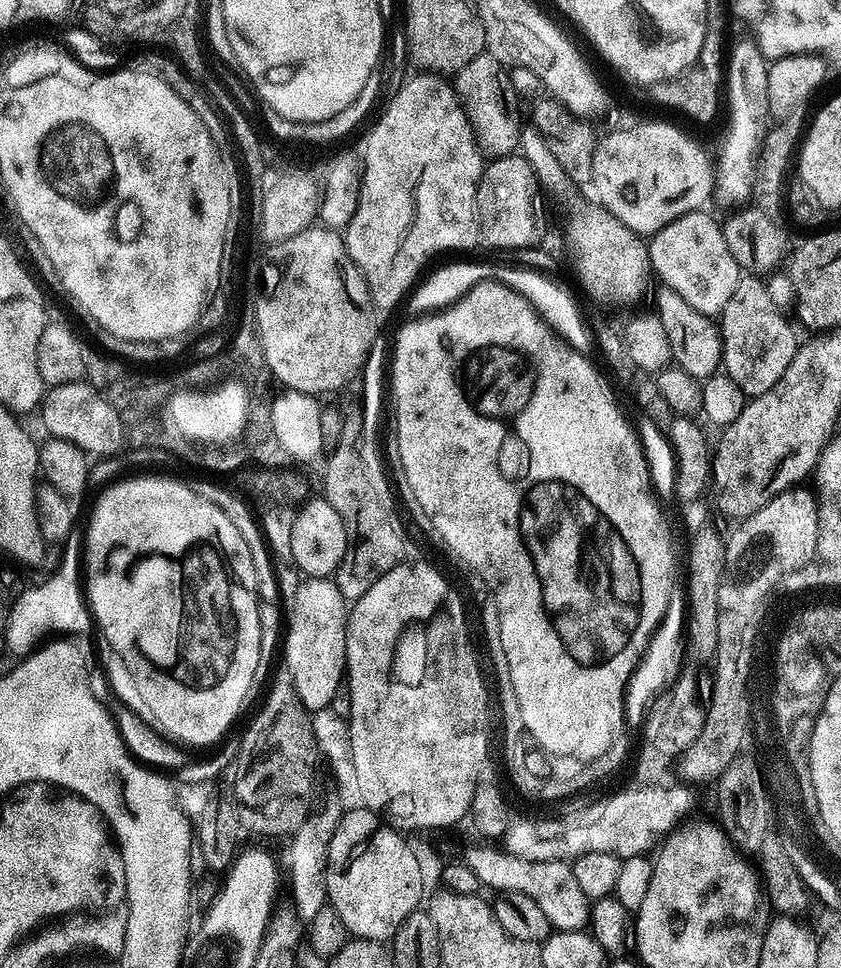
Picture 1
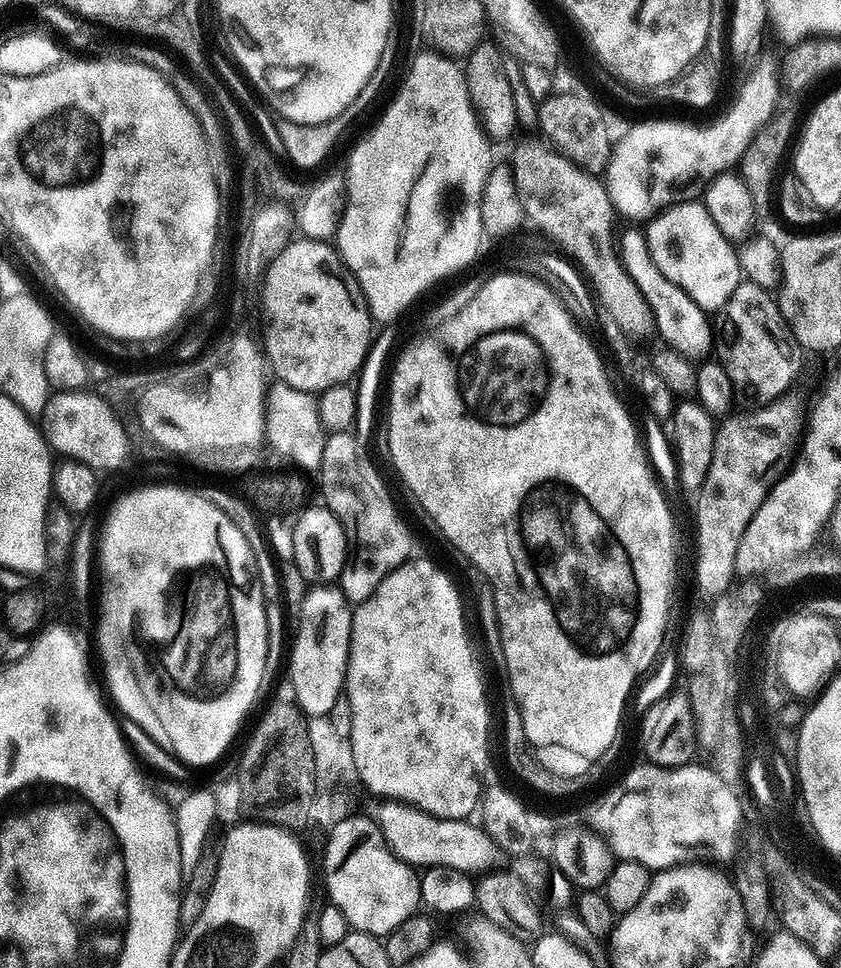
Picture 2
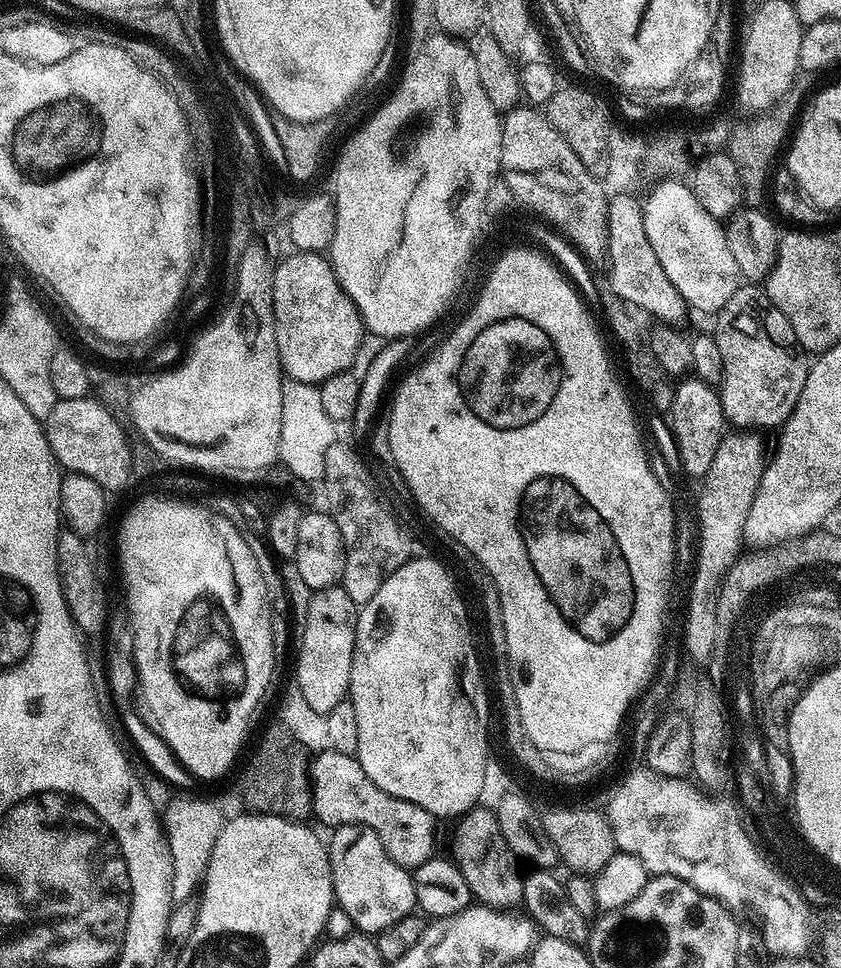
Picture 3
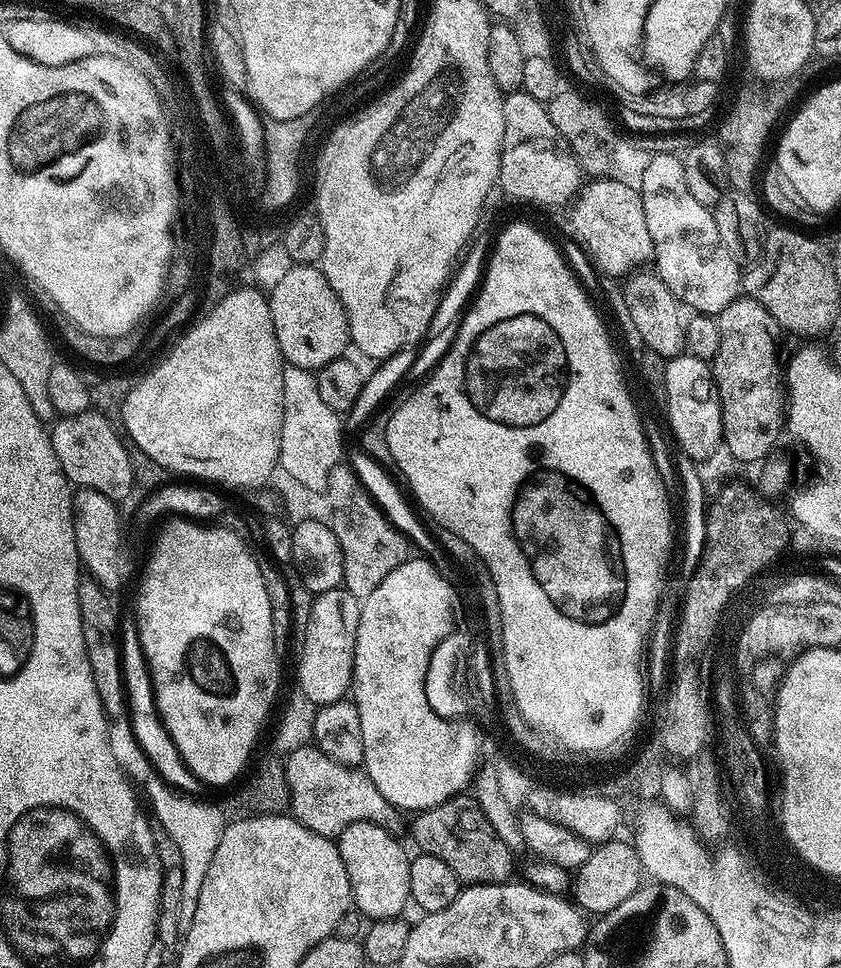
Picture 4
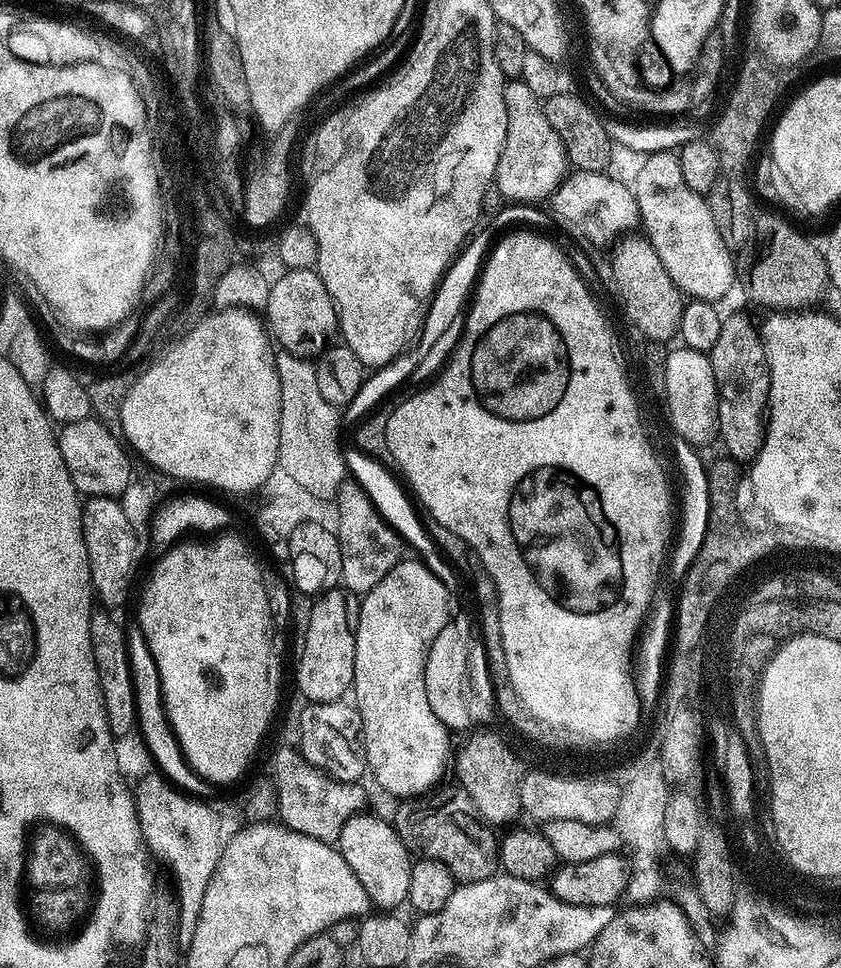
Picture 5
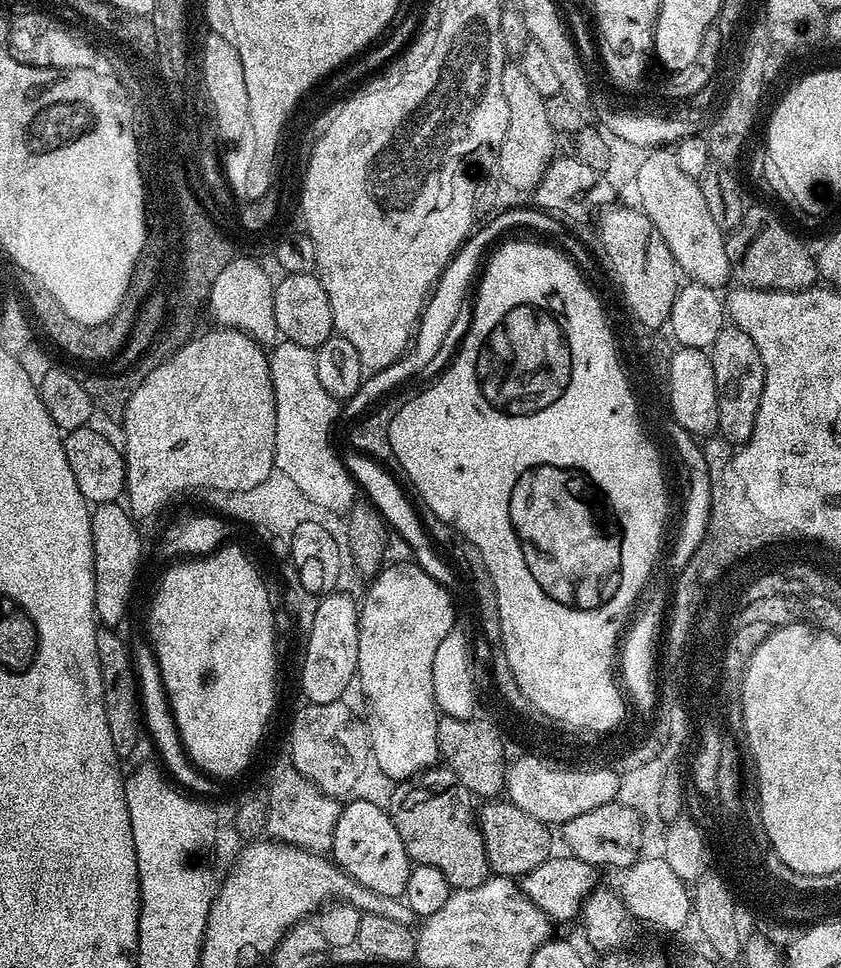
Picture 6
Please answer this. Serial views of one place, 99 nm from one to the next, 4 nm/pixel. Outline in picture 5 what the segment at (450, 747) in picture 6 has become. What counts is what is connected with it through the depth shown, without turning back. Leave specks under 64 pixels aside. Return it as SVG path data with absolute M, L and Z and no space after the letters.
M480 732L477 736L472 736L464 745L459 745L458 751L454 756L454 772L456 768L456 776L460 779L463 795L472 801L476 811L480 813L480 819L489 825L496 824L512 824L515 825L516 819L521 819L522 809L517 804L517 786L516 786L516 764L508 751L505 751L504 744L500 744L499 735L493 732Z

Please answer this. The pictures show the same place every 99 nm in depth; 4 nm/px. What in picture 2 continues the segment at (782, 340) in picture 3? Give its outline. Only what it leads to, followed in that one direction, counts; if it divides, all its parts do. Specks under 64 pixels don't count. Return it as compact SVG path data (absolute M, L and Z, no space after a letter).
M741 282L730 294L726 306L722 310L724 325L718 328L718 344L720 353L718 359L720 364L730 374L730 382L736 387L737 393L752 403L752 406L765 406L773 404L781 398L789 395L788 387L800 376L804 368L806 352L800 347L799 342L794 338L790 326L784 321L784 315L780 313L780 305L777 297L769 289Z

